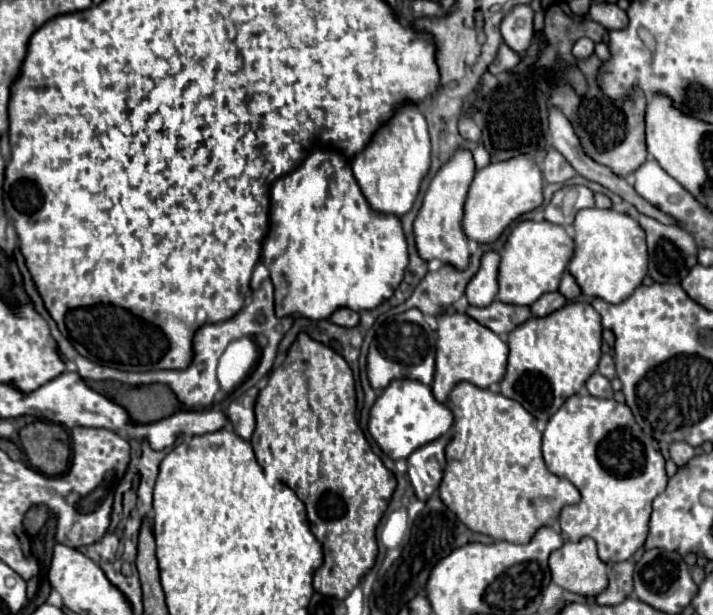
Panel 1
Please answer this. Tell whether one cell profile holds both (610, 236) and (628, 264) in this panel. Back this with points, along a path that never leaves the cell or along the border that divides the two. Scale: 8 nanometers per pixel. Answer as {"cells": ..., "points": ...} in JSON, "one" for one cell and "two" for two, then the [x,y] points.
{"cells":"one","points":[[627,262]]}

